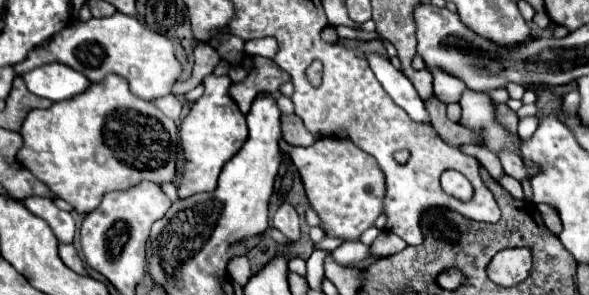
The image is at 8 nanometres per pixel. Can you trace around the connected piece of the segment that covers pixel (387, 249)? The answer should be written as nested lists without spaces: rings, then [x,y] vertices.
[[[382,232],[372,244],[370,244],[370,256],[388,256],[394,252],[400,252],[406,246],[398,236],[392,232]]]

